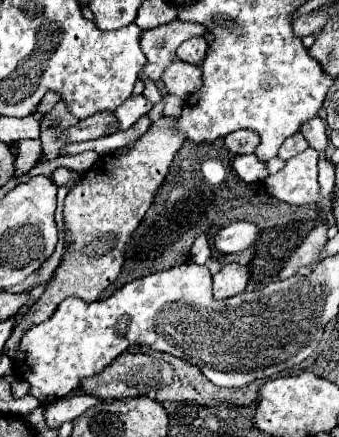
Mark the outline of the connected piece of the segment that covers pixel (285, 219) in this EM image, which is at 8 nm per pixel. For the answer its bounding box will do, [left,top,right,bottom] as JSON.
[100,139,318,299]

